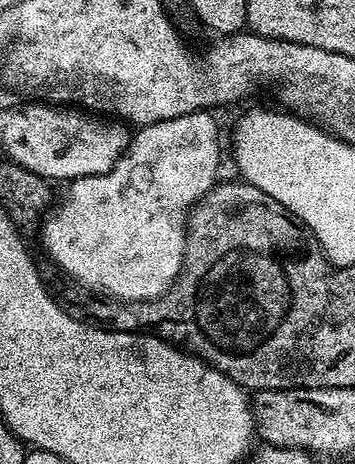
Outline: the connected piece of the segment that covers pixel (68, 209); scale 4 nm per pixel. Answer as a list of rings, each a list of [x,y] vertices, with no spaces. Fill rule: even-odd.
[[[207,111],[186,113],[173,119],[158,121],[152,125],[144,125],[134,130],[133,136],[127,142],[125,155],[107,173],[95,174],[92,177],[79,177],[66,186],[67,194],[59,201],[59,206],[46,214],[47,222],[43,225],[43,245],[49,256],[55,260],[59,269],[64,269],[75,281],[80,281],[87,289],[100,289],[111,297],[120,297],[120,302],[151,301],[160,297],[175,284],[183,272],[183,258],[187,256],[187,219],[192,208],[216,184],[215,172],[219,169],[219,129],[215,126],[212,114]]]

